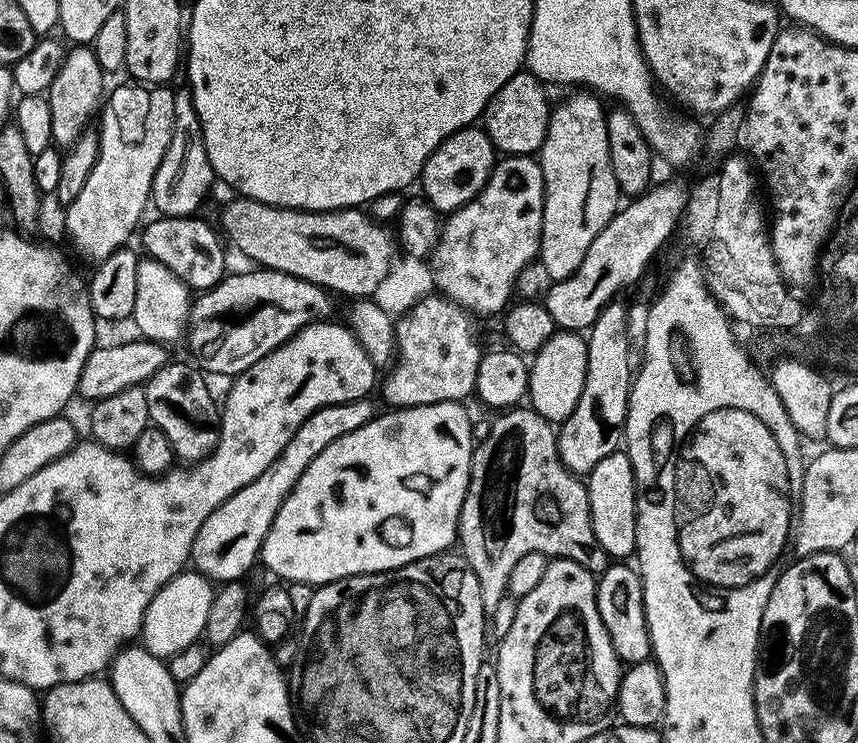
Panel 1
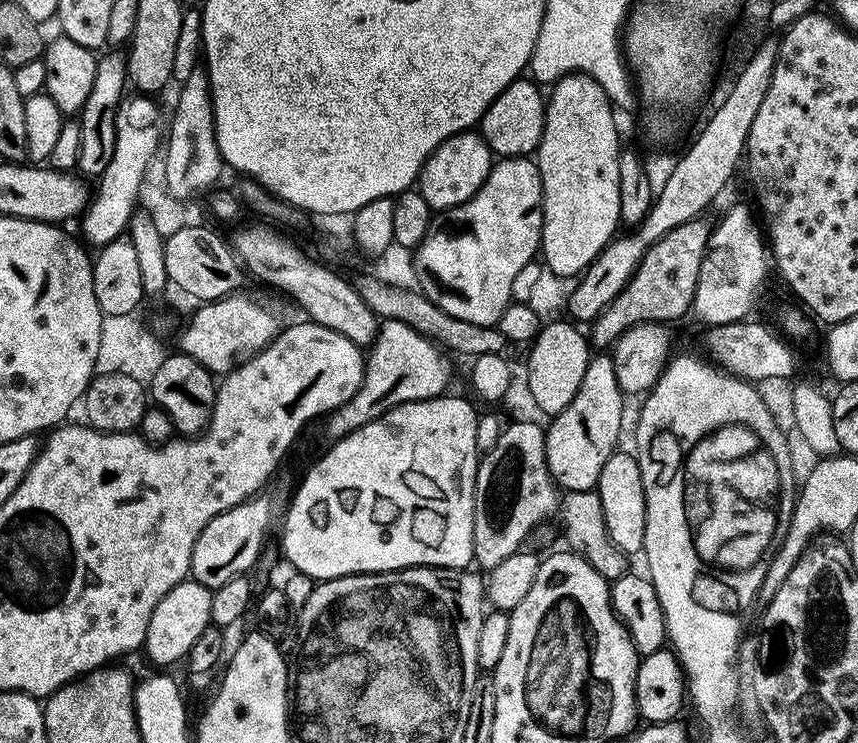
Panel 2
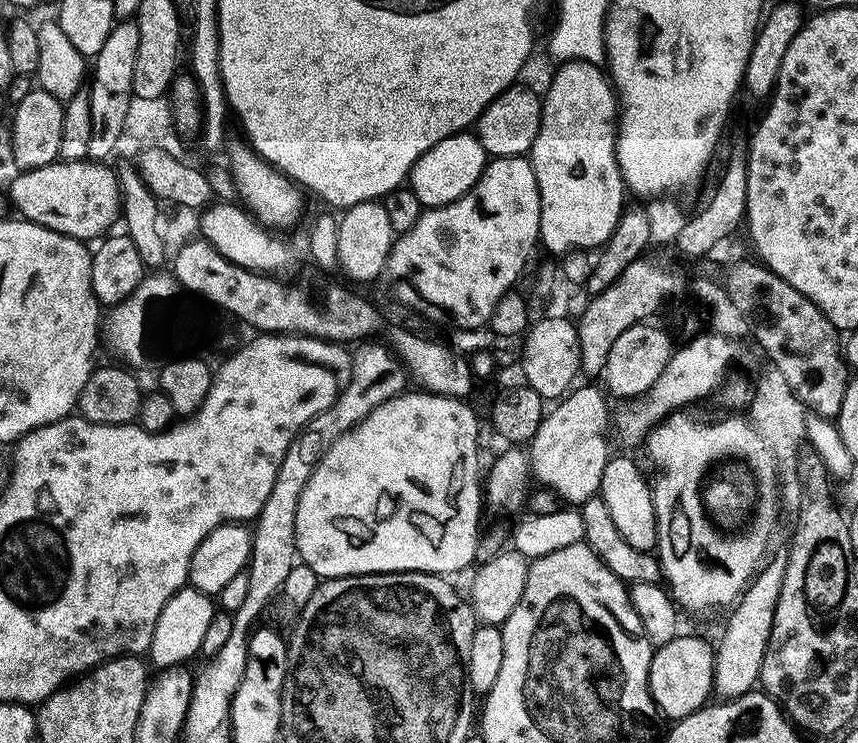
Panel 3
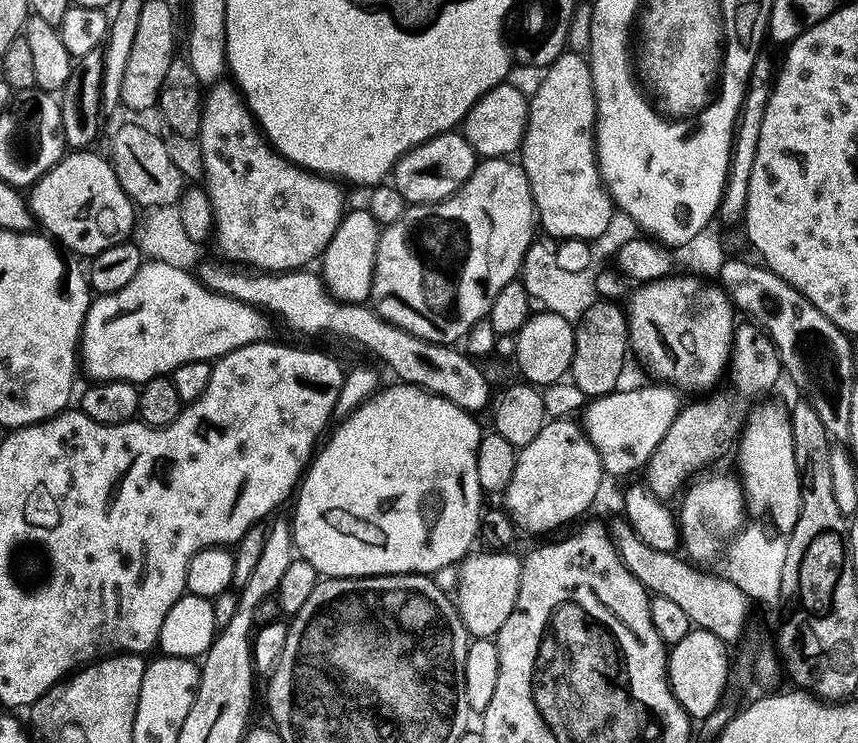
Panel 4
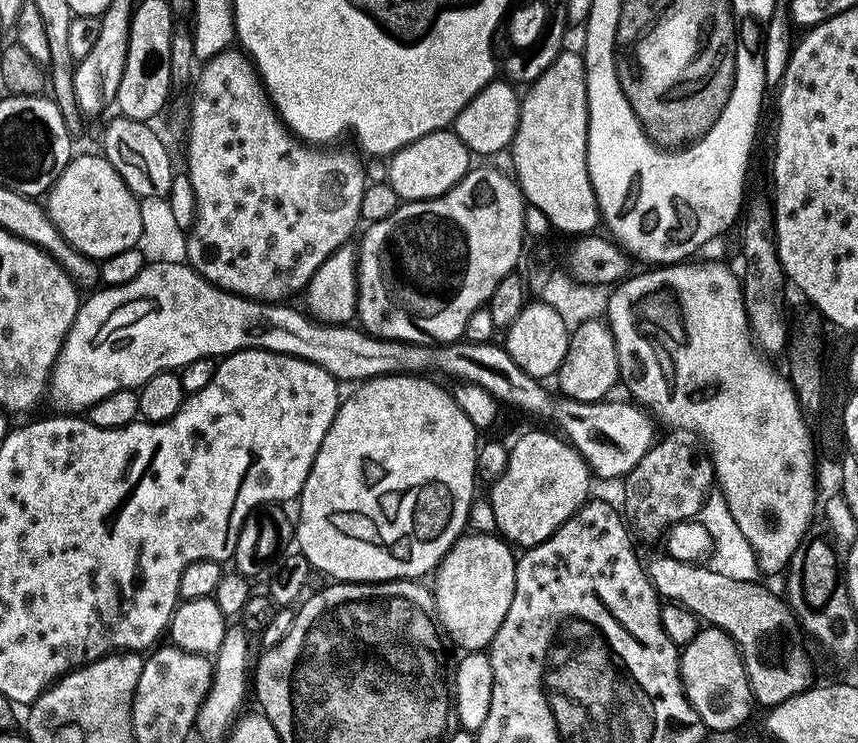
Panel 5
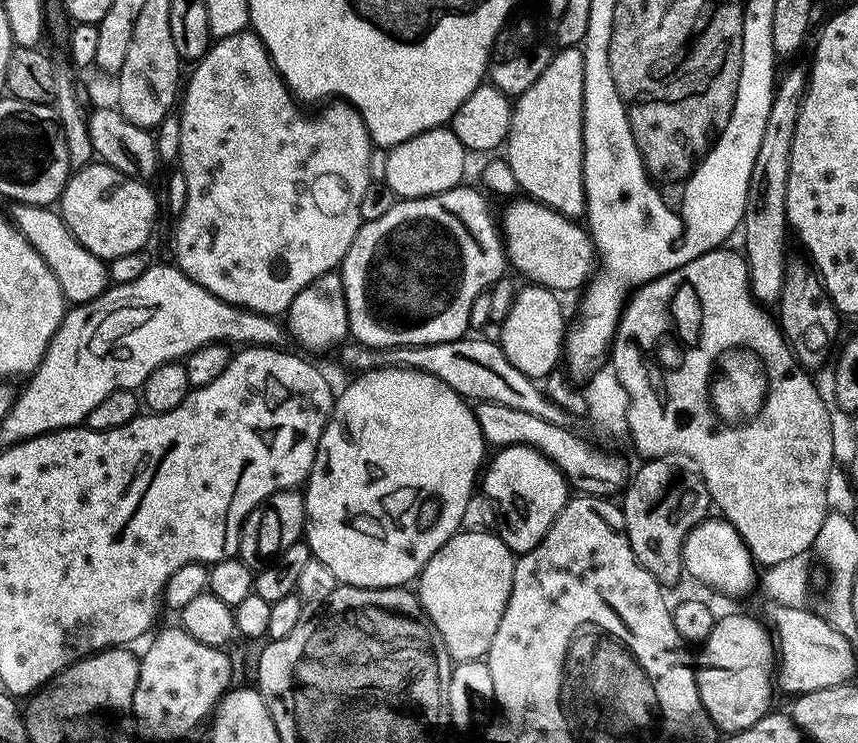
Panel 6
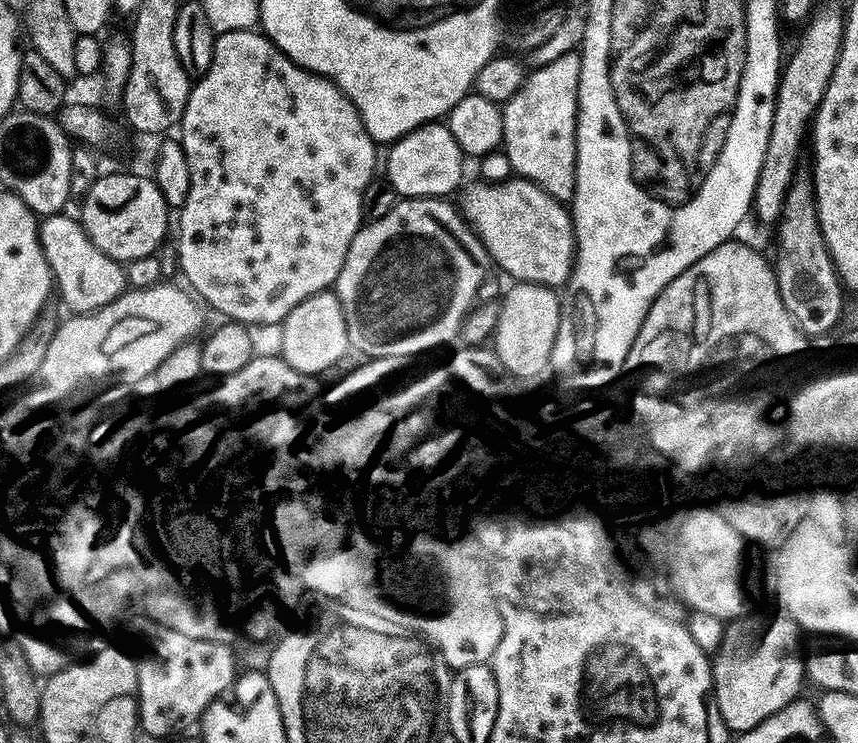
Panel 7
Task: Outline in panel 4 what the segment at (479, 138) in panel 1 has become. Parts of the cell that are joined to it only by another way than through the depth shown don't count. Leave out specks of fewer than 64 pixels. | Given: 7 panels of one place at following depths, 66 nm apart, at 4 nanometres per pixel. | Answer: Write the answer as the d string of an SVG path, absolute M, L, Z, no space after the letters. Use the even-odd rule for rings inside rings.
M459 131L447 132L445 136L436 136L413 152L407 152L396 164L394 183L409 205L440 204L464 189L477 163L477 154L468 139Z

